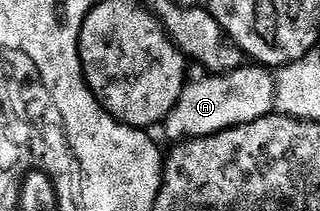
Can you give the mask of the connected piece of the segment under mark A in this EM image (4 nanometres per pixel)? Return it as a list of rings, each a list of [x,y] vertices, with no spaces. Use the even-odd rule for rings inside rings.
[[[258,63],[244,64],[232,73],[217,73],[188,82],[178,97],[173,111],[162,122],[168,142],[178,143],[189,138],[217,135],[262,117],[270,117],[275,109],[275,79],[270,68]]]

